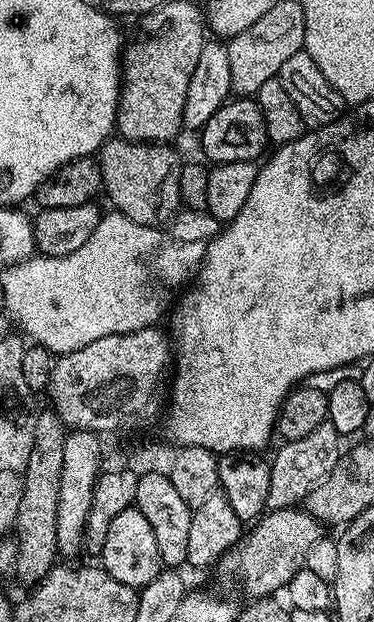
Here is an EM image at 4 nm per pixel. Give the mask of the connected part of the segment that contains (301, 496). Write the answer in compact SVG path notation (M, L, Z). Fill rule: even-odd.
M325 423L318 426L318 430L306 434L306 438L283 441L276 452L276 457L271 457L270 463L270 494L268 495L268 508L295 508L301 502L307 501L310 490L321 484L334 470L334 466L342 455L342 438L334 426Z

